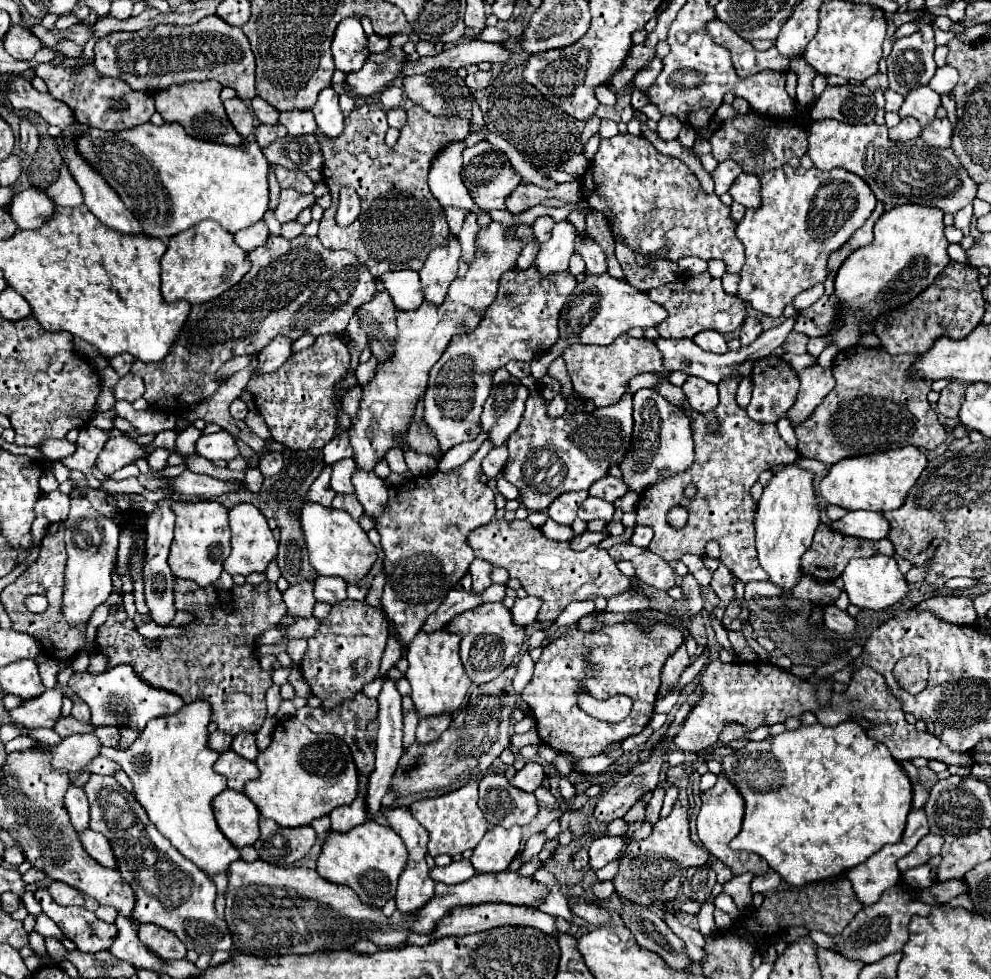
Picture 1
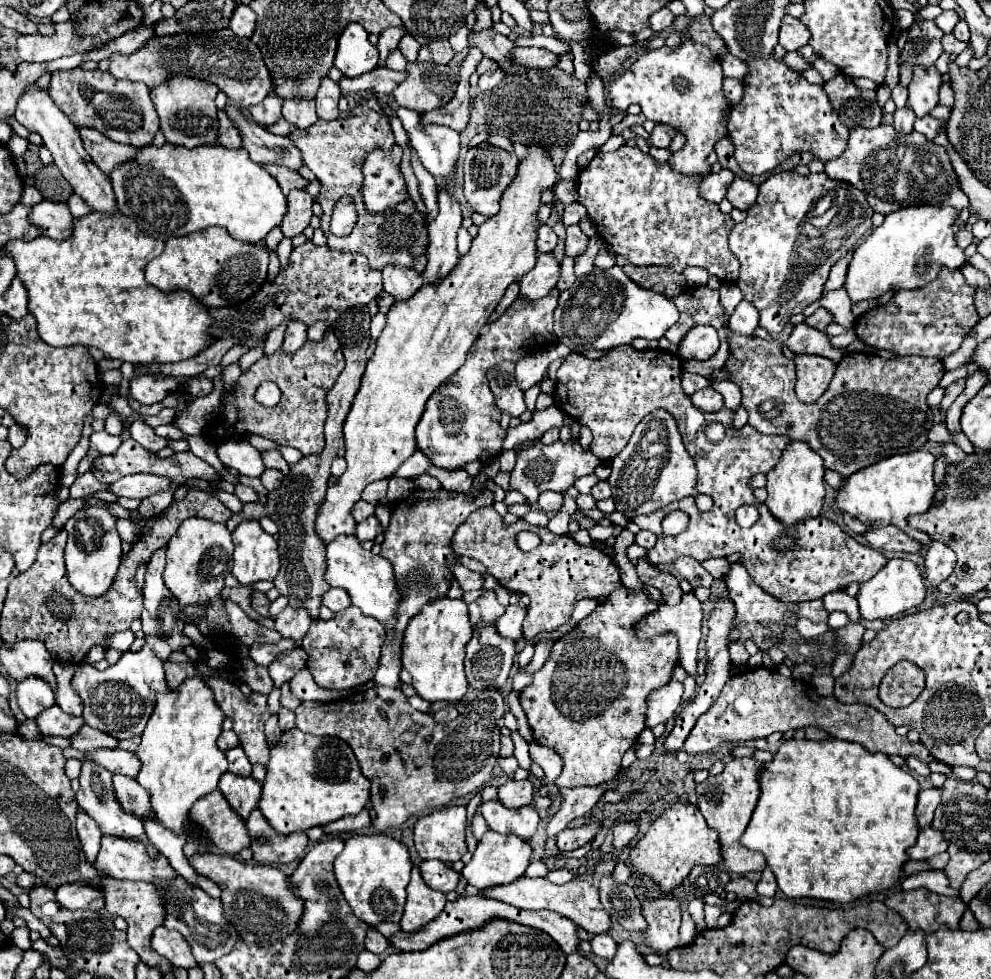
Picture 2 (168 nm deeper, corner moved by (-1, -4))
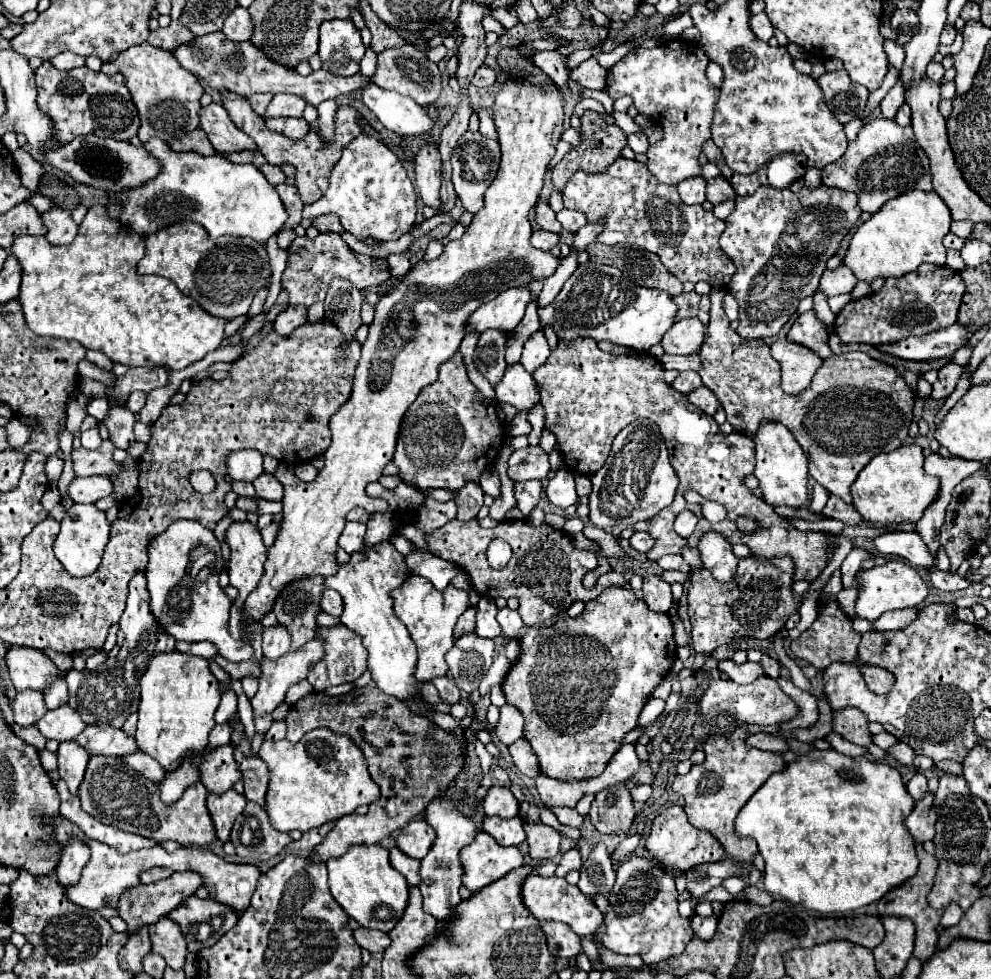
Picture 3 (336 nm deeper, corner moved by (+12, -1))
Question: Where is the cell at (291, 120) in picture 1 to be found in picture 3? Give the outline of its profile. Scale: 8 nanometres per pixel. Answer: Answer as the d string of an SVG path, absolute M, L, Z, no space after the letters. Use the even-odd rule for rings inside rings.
M276 94L266 108L264 118L280 118L280 116L302 116L306 104L302 98L292 94Z

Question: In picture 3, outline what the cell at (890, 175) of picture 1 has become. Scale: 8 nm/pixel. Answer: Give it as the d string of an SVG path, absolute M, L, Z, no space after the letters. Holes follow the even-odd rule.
M876 118L868 124L862 126L858 138L854 142L848 144L846 154L838 160L832 162L830 166L826 166L822 170L822 182L830 188L840 188L846 192L856 192L862 198L862 210L864 212L878 212L882 208L884 202L888 202L894 196L900 196L904 192L910 190L924 190L924 192L932 192L932 182L930 182L930 166L928 166L928 158L924 154L924 150L916 144L914 140L914 132L912 126L898 126L894 120L886 120L886 118Z

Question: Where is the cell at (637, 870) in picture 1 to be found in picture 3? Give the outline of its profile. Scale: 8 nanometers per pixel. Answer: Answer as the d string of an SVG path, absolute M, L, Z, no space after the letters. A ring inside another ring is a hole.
M670 806L670 808L662 810L662 814L654 820L652 832L646 840L646 850L662 866L676 868L676 870L688 870L692 866L700 866L706 862L720 862L726 856L722 844L710 832L696 830L694 826L690 826L690 822L680 806Z

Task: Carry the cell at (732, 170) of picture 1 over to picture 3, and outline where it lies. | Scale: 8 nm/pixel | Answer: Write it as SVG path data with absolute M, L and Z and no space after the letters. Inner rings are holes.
M702 176L688 178L688 180L680 182L676 188L678 188L682 202L686 202L686 204L704 204L704 200L706 200L706 180Z

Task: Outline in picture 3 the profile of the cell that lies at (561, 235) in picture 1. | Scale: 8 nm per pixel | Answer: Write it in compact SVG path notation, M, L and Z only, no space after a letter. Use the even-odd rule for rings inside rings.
M514 288L498 294L494 300L490 300L488 304L480 306L476 312L470 314L466 322L466 332L482 334L488 328L512 332L520 324L528 300L528 288Z

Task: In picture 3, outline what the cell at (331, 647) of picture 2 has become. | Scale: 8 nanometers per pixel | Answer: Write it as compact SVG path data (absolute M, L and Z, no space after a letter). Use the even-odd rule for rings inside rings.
M340 624L334 628L320 628L318 636L326 642L326 658L318 666L312 666L308 674L308 682L316 692L354 682L364 674L368 652L352 630Z

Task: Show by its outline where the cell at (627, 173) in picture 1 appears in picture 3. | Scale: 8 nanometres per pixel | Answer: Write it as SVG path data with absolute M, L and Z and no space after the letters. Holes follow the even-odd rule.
M618 158L604 174L582 174L576 172L566 184L564 206L580 210L588 216L588 222L604 220L604 232L598 236L602 244L636 244L648 252L660 256L662 264L680 282L708 282L714 288L728 286L736 266L722 252L718 238L724 232L724 222L702 206L688 206L680 200L674 186L660 184L646 164L638 160ZM664 200L668 206L658 206Z

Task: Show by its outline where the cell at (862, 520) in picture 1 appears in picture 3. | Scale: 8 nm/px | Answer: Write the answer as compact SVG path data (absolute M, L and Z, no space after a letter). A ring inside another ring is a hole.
M890 532L874 538L874 546L880 554L892 554L908 560L912 566L932 568L938 564L936 556L930 554L918 532Z

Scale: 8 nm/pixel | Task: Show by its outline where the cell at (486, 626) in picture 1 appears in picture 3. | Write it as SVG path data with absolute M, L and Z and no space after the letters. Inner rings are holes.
M474 632L462 636L454 642L454 648L446 654L448 672L454 678L456 686L466 694L478 690L478 684L495 656L495 644L492 640L478 638Z

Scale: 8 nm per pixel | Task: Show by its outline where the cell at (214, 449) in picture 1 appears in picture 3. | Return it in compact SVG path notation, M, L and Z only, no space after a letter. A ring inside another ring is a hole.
M240 450L230 454L228 458L228 474L232 480L244 480L252 482L264 472L262 466L262 454L254 450Z

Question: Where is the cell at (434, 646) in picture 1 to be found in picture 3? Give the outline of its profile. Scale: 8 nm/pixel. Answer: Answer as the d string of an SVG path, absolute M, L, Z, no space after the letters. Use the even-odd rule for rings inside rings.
M410 574L404 580L404 584L398 590L394 590L390 596L394 600L394 612L406 624L406 628L418 648L418 666L416 666L416 674L414 674L418 678L418 682L430 682L436 676L444 676L448 670L444 656L454 646L452 630L454 630L458 616L470 606L468 604L470 590L458 590L450 584L446 590L438 592L430 580Z

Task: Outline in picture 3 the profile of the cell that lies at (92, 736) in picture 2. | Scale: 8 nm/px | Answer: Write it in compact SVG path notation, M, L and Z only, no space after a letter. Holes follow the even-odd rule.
M88 726L76 742L84 746L90 754L134 754L138 752L138 744L134 736L128 736L120 728L112 726Z

